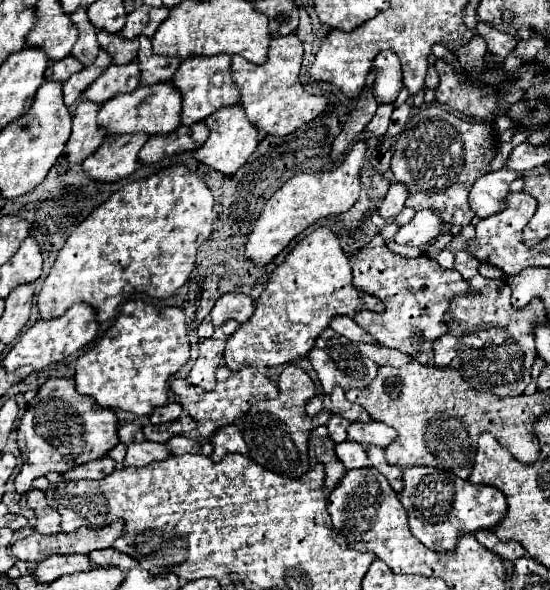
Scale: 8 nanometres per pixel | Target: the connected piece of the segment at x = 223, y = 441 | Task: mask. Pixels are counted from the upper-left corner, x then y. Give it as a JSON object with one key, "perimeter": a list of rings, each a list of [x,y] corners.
{"perimeter":[[[229,425],[229,427],[223,427],[221,431],[217,431],[215,437],[211,439],[211,445],[215,447],[215,451],[211,455],[211,459],[215,463],[219,463],[229,453],[249,455],[249,447],[245,445],[245,439],[241,437],[241,431],[235,425]]]}

